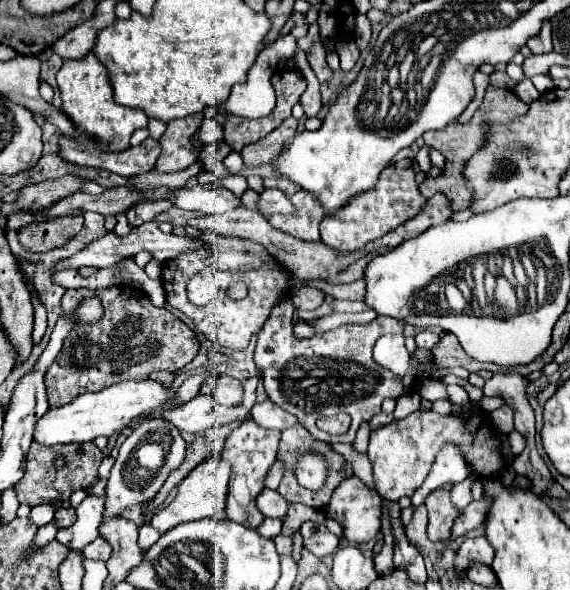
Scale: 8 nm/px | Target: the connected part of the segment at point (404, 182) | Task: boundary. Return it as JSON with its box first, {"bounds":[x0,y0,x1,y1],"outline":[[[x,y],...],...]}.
{"bounds":[321,164,427,254],"outline":[[[389,164],[381,172],[379,182],[371,188],[371,192],[361,192],[361,196],[353,196],[353,200],[349,200],[349,204],[345,204],[345,208],[341,208],[337,216],[325,216],[321,220],[321,242],[341,254],[359,250],[367,242],[381,238],[393,228],[411,220],[419,210],[425,208],[425,204],[427,200],[421,196],[417,188],[413,168],[399,170],[393,164]]]}

